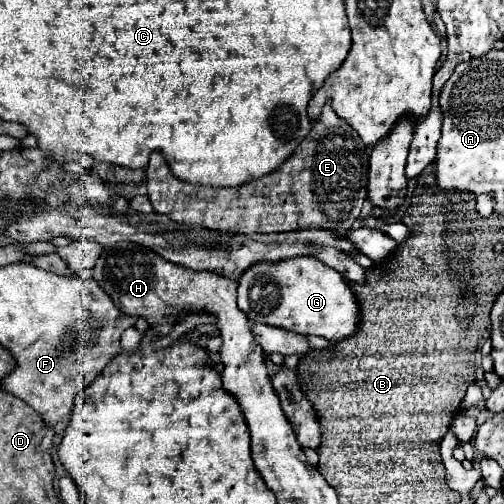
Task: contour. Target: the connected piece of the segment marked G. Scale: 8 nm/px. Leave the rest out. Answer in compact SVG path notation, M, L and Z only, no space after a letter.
M287 258L285 262L257 262L239 278L239 308L251 322L279 326L297 334L315 334L331 342L357 332L359 306L343 276L317 258Z

